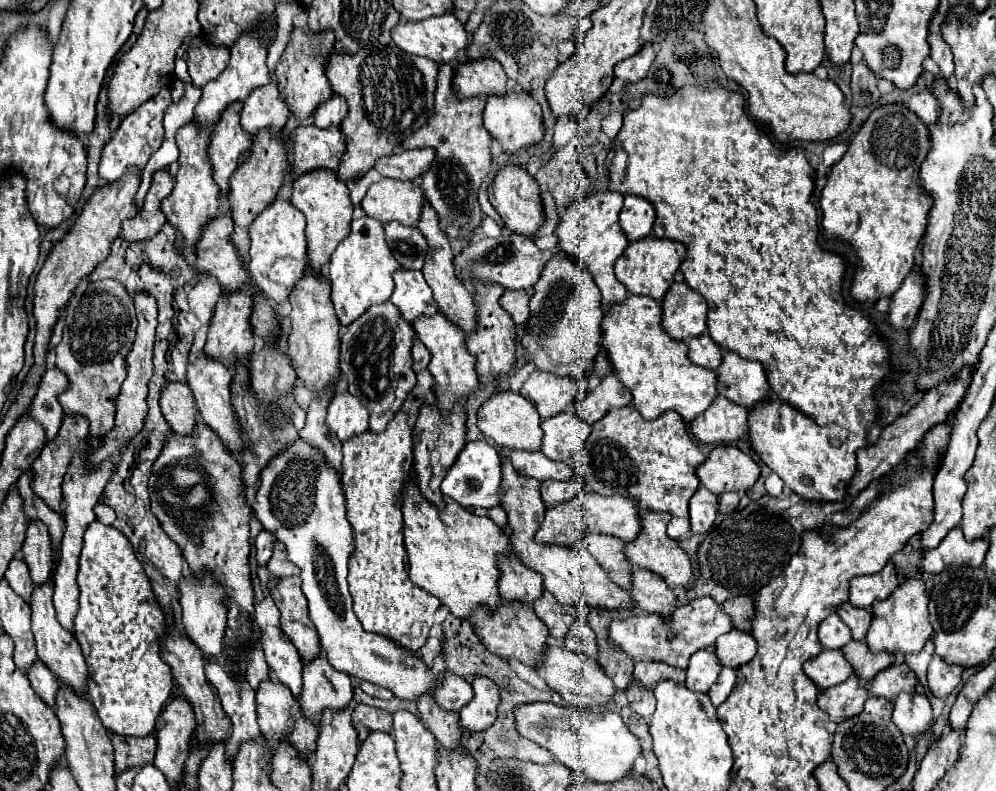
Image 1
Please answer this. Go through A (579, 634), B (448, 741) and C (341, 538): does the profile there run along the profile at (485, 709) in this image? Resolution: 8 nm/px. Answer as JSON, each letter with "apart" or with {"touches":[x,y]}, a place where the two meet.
{"A":"apart","B":{"touches":[459,722]},"C":{"touches":[472,696]}}

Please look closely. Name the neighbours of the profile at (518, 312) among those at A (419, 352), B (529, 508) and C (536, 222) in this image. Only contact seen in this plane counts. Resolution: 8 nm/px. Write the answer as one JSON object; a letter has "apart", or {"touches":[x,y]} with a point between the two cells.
{"A":"apart","B":"apart","C":"apart"}

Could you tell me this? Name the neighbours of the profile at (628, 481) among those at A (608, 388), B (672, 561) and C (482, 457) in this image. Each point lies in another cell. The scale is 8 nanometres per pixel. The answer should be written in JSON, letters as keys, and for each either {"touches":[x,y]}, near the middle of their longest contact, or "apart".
{"A":{"touches":[608,411]},"B":{"touches":[669,521]},"C":"apart"}

